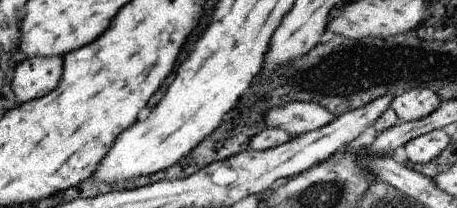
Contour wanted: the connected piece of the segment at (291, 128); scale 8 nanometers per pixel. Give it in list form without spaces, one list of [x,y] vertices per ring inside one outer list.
[[[290,102],[284,106],[276,106],[266,110],[262,118],[262,128],[274,128],[284,130],[286,134],[308,134],[314,130],[320,130],[322,126],[328,126],[332,122],[332,114],[324,110],[318,104],[306,104],[306,102]]]

